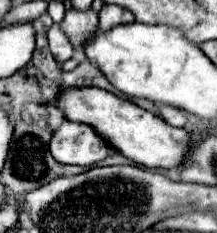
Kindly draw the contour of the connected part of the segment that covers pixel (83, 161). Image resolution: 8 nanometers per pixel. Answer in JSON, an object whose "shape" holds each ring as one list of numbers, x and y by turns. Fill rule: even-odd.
{"shape":[[66,120,52,134,50,154,60,164,92,166,110,154,110,146,88,124]]}

